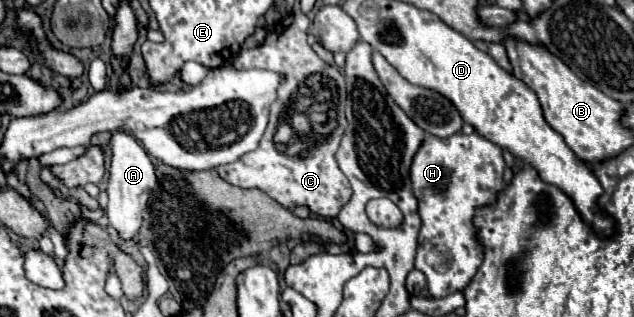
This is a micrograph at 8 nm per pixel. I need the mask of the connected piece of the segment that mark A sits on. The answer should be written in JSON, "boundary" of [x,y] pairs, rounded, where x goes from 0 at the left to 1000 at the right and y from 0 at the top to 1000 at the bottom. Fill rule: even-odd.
{"boundary":[[[186,410],[177,442],[177,517],[174,517],[174,562],[170,562],[170,650],[167,681],[174,707],[186,726],[189,757],[211,757],[221,732],[224,688],[233,666],[233,631],[240,603],[249,587],[244,527],[230,473],[199,416]]]}

